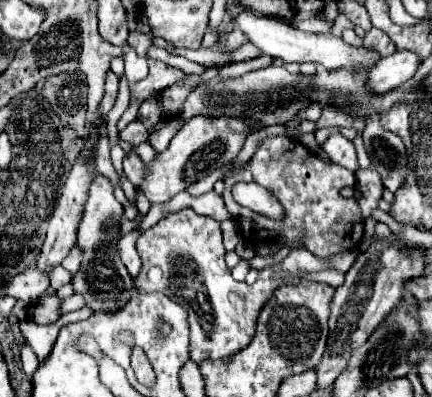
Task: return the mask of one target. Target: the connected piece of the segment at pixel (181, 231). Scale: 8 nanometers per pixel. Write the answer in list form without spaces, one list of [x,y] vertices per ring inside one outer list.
[[[191,208],[171,212],[145,230],[137,238],[137,252],[141,256],[141,272],[137,276],[139,292],[163,292],[187,310],[189,330],[193,336],[193,362],[207,358],[217,360],[221,356],[231,356],[237,348],[245,348],[249,338],[253,338],[261,304],[269,300],[275,288],[287,284],[284,273],[299,276],[325,268],[347,272],[355,256],[353,252],[343,252],[333,260],[317,260],[317,256],[309,256],[305,250],[293,250],[280,263],[259,270],[255,286],[247,286],[245,282],[235,282],[225,266],[219,222],[209,216],[201,216]]]

